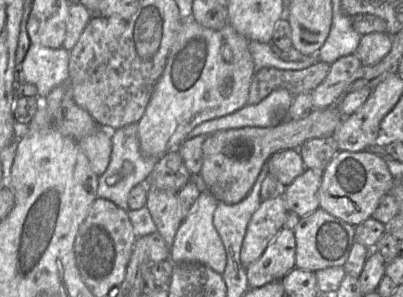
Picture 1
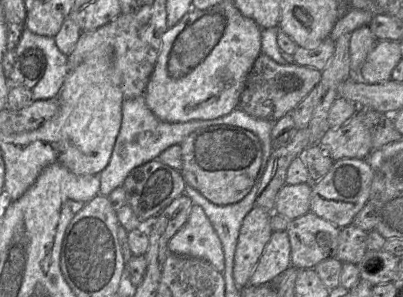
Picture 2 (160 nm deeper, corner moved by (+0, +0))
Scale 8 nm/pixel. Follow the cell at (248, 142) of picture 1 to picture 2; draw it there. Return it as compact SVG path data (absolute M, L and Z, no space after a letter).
M215 125L198 129L189 134L180 146L183 161L180 172L186 184L216 205L242 200L251 190L262 162L258 137L238 126Z

